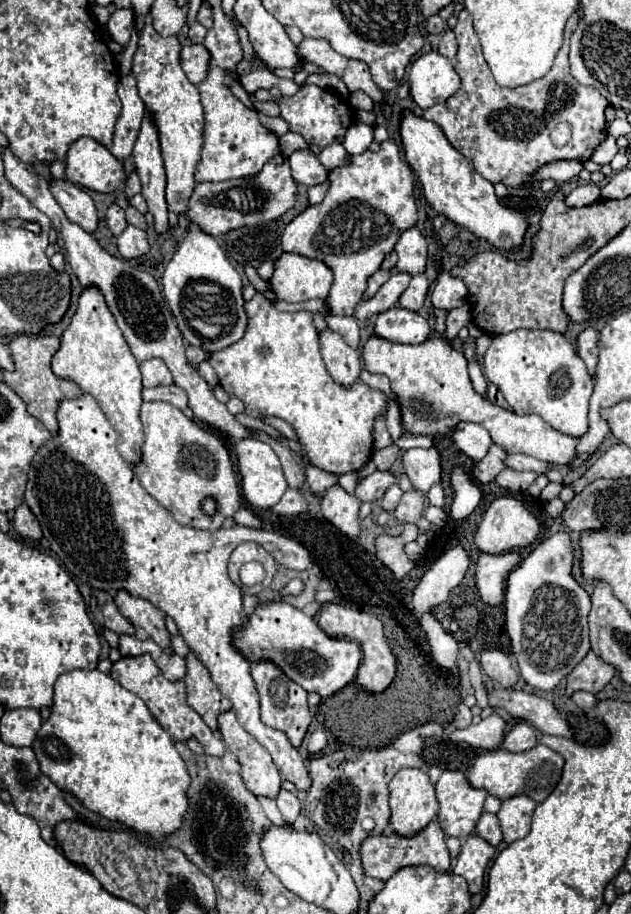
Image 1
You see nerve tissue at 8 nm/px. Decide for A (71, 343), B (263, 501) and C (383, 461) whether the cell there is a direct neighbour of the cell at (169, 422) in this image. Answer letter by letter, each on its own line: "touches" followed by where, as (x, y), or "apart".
A: touches (140, 447)
B: touches (237, 476)
C: apart

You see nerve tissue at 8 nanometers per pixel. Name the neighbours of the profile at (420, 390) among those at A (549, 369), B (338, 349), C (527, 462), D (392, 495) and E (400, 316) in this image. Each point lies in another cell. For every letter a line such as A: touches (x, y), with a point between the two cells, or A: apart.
A: touches (545, 422)
B: touches (361, 360)
C: touches (531, 456)
D: apart
E: touches (400, 342)

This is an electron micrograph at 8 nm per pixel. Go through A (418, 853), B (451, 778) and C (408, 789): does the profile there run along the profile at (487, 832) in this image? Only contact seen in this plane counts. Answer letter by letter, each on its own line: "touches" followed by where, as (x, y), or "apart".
A: apart
B: touches (477, 822)
C: apart

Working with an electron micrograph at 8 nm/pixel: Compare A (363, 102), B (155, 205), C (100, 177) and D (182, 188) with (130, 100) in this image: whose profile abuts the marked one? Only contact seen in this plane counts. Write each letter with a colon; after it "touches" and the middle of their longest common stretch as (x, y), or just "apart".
A: apart
B: touches (137, 135)
C: touches (114, 156)
D: touches (138, 94)

